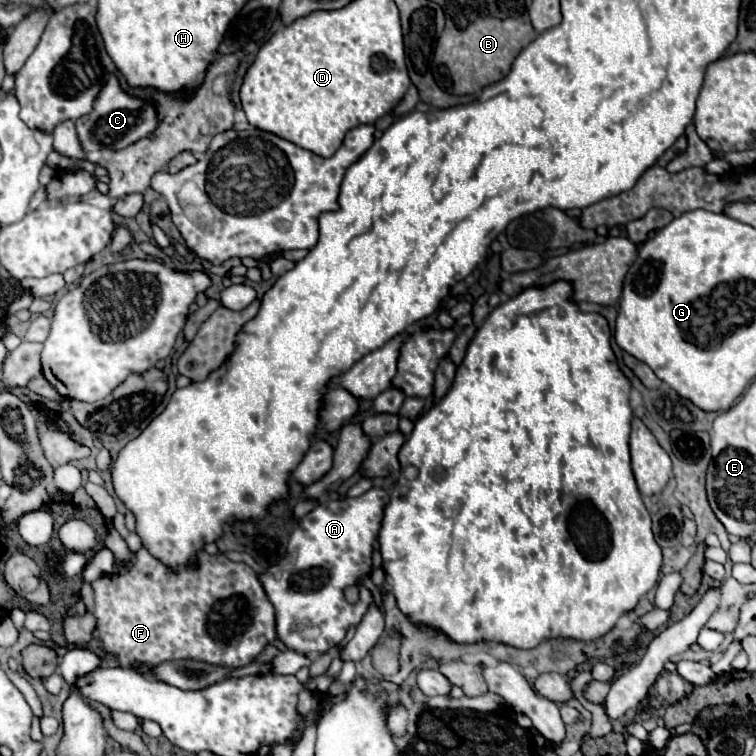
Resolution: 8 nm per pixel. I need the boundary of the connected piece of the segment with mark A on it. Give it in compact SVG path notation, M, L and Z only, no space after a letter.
M370 488L358 498L318 504L290 534L286 556L258 574L268 600L276 608L276 636L288 650L304 656L324 654L344 642L348 626L362 620L372 602L370 590L360 586L360 598L354 604L344 598L344 590L370 574L372 544L378 538L386 504L388 494L380 488Z

